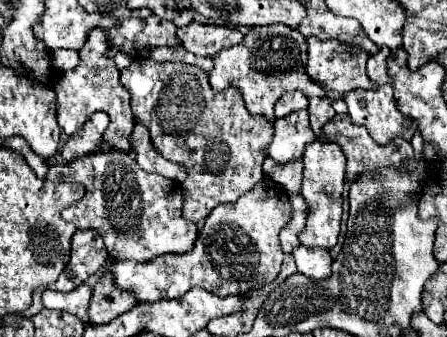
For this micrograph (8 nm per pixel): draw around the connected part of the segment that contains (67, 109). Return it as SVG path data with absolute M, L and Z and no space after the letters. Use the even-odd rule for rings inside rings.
M93 29L89 33L87 43L79 49L79 57L81 63L79 67L75 67L73 71L65 71L65 73L57 73L55 77L55 85L53 91L57 93L57 123L59 127L71 135L75 133L95 111L105 111L111 117L111 123L103 135L103 141L109 143L113 149L119 151L129 151L129 135L133 131L133 115L131 115L131 107L129 107L129 93L127 89L119 83L119 69L115 67L115 61L105 59L109 45L107 45L107 37L103 29ZM111 135L127 135L127 139L111 139Z

